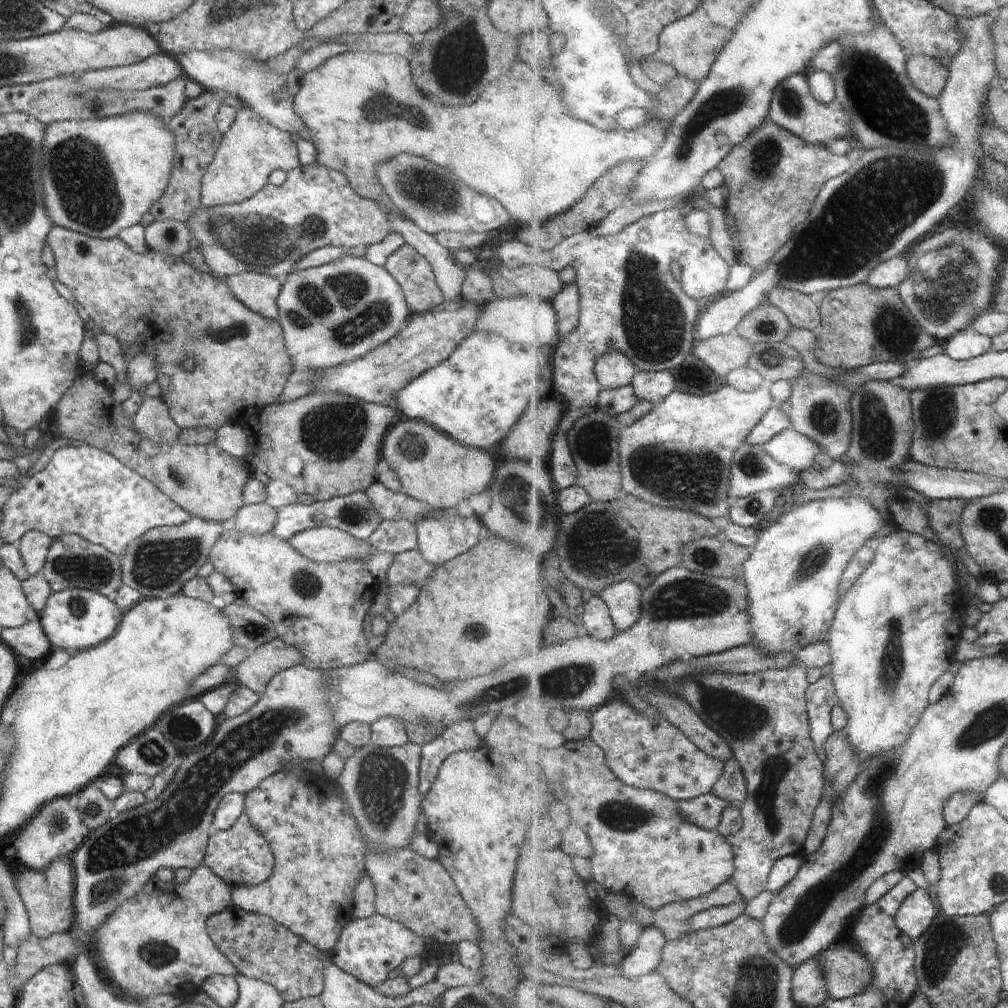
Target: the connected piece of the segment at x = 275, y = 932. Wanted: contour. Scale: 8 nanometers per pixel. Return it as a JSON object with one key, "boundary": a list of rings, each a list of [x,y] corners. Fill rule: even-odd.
{"boundary":[[[232,904],[228,905],[222,912],[209,916],[205,925],[208,936],[212,939],[216,948],[219,948],[219,951],[228,957],[238,973],[273,984],[285,1001],[297,1001],[304,997],[313,997],[324,990],[324,963],[320,958],[321,951],[304,942],[299,936],[292,934],[273,918],[266,915],[253,916],[247,914]]]}

